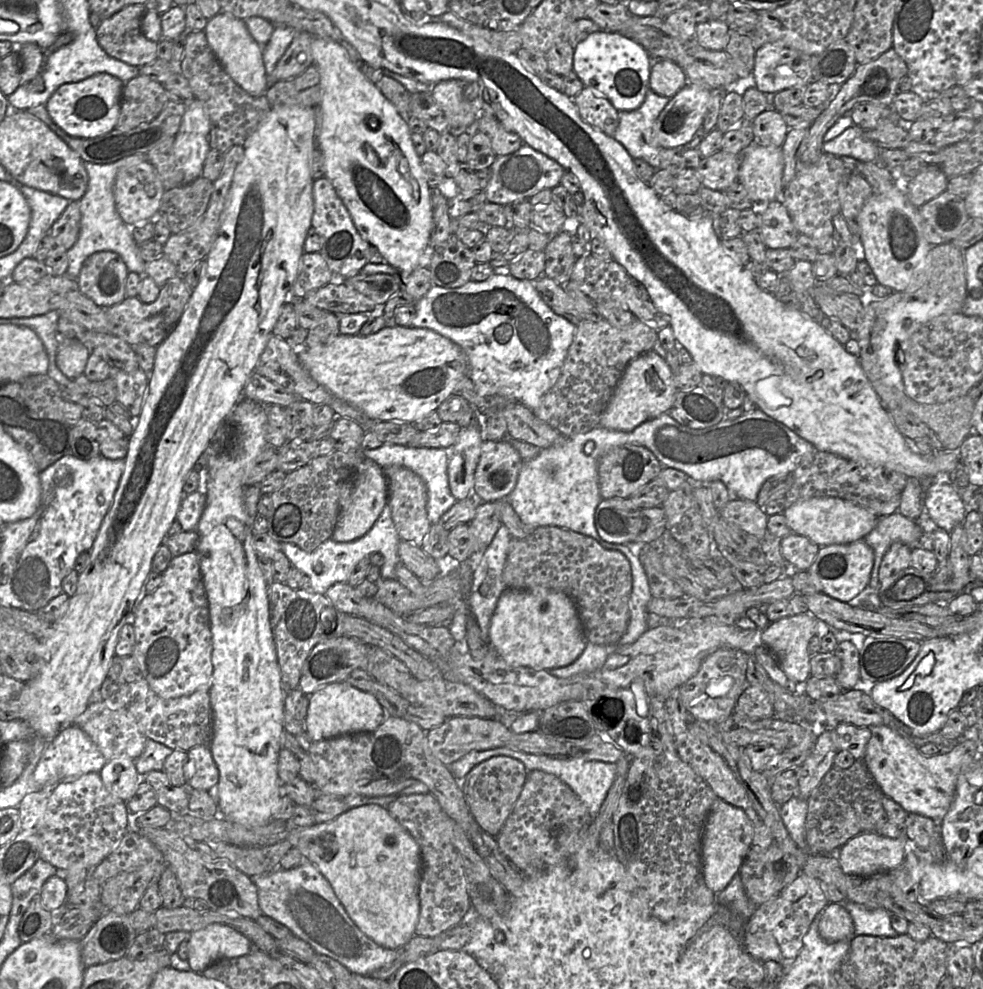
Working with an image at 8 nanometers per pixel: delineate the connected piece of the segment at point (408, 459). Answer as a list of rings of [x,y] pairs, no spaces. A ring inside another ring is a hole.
[[[383,444],[377,449],[360,450],[360,453],[376,462],[381,468],[387,468],[393,465],[403,466],[422,478],[427,488],[428,499],[426,509],[431,525],[438,523],[440,517],[457,502],[451,494],[448,483],[447,468],[450,449],[411,448],[409,446]]]

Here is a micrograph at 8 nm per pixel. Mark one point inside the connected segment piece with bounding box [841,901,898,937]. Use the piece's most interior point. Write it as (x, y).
(873, 922)

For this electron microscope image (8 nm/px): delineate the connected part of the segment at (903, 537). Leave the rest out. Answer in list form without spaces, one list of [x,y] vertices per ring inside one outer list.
[[[898,511],[879,518],[874,529],[864,538],[874,552],[874,565],[869,582],[872,594],[878,594],[880,564],[891,544],[901,542],[911,549],[920,548],[919,541],[922,533],[920,526]]]

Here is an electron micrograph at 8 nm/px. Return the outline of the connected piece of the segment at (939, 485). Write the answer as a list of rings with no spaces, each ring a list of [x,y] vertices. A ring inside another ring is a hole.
[[[935,480],[925,491],[925,509],[938,528],[950,533],[966,518],[958,488],[949,480]]]

